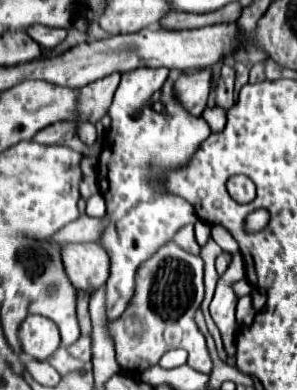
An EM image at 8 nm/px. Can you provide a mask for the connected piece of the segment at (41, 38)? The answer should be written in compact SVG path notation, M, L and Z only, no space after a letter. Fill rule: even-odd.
M40 24L30 26L26 30L26 34L34 42L44 46L44 48L54 48L54 46L58 46L66 38L66 30L62 30L62 28L48 28L48 26L40 26Z

